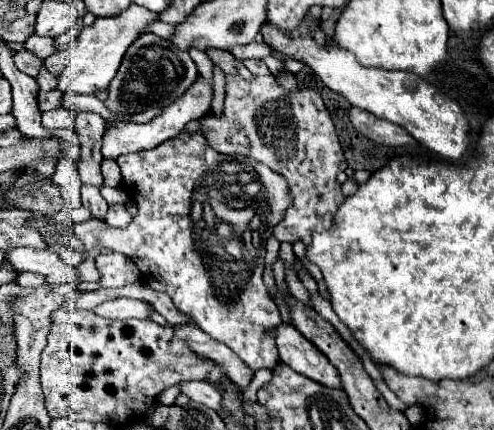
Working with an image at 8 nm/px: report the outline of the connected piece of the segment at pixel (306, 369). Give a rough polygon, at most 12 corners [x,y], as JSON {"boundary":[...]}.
{"boundary":[[281,324],[275,338],[281,362],[303,376],[341,388],[317,346]]}

